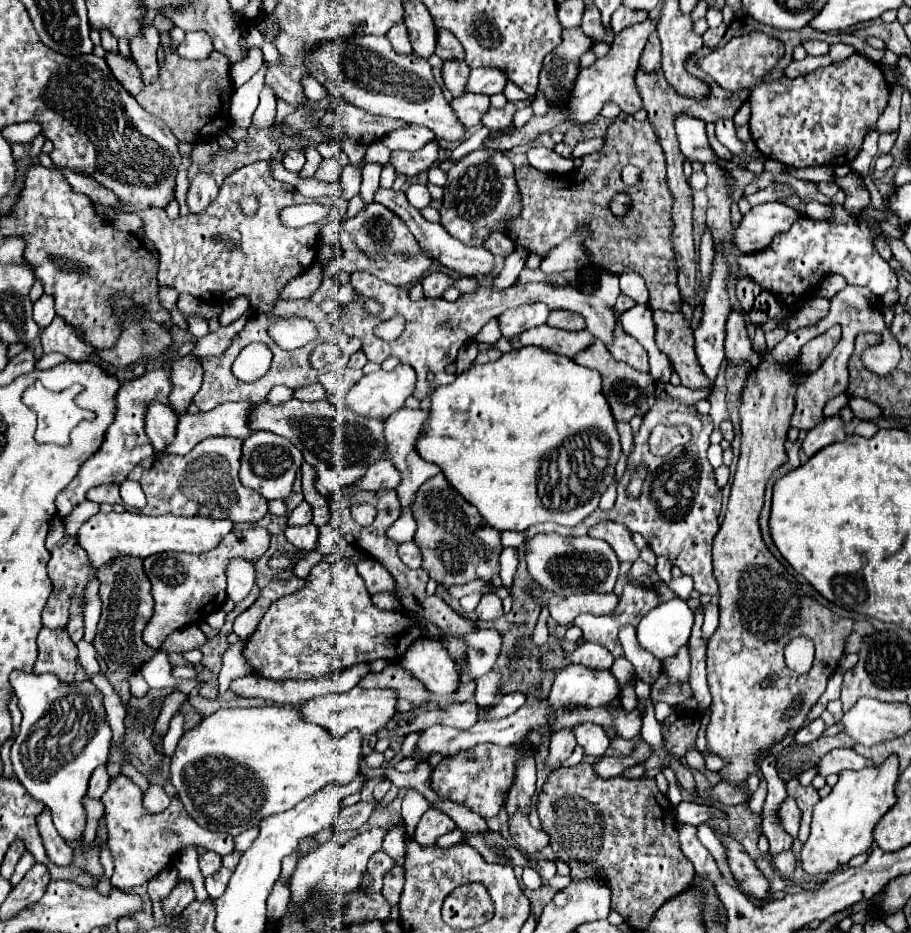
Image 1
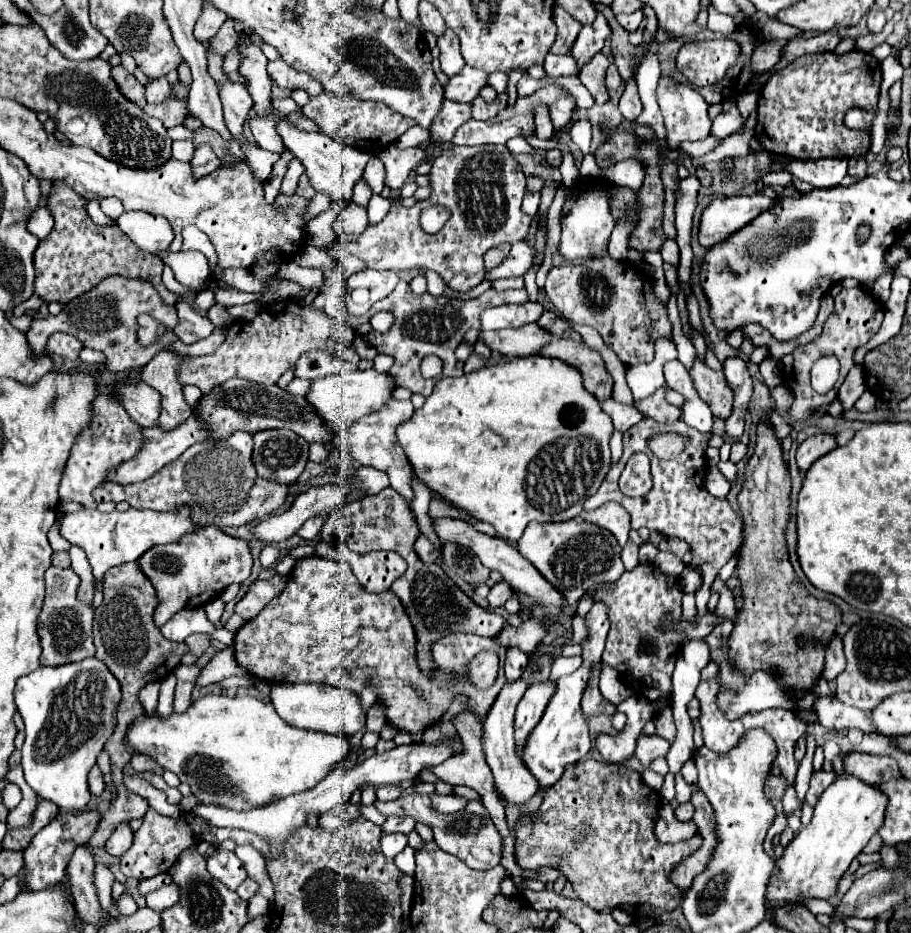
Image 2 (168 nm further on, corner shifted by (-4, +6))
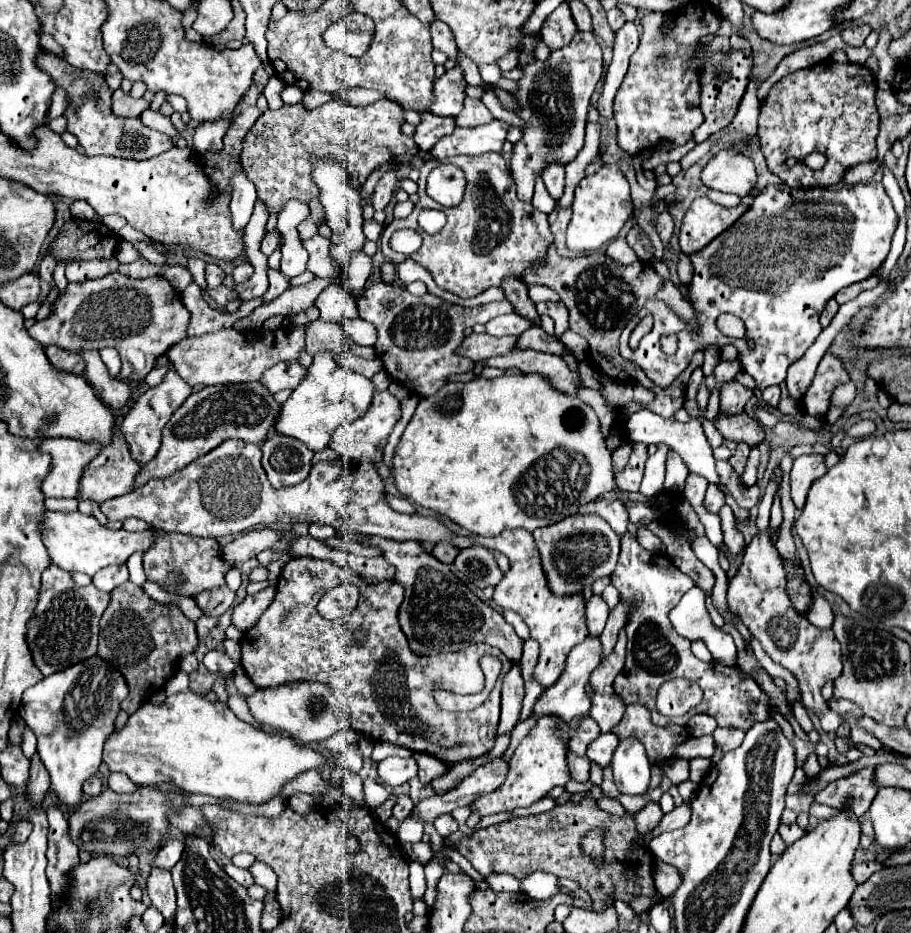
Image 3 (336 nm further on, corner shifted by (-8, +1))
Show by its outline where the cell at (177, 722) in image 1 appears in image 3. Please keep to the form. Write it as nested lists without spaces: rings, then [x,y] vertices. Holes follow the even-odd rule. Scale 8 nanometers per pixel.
[[[211,650],[203,658],[203,664],[209,668],[209,672],[219,672],[219,674],[225,674],[225,676],[231,676],[233,670],[235,670],[233,660],[223,650]]]

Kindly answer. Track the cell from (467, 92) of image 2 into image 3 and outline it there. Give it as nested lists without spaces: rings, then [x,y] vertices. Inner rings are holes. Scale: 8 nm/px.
[[[459,66],[447,70],[433,84],[435,102],[427,108],[427,112],[435,114],[435,116],[457,116],[463,108],[465,86],[467,86],[467,82],[463,80]]]

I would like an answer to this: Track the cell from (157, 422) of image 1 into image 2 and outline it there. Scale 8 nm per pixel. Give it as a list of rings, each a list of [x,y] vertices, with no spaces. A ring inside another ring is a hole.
[[[139,381],[139,385],[119,387],[117,393],[135,423],[141,427],[157,427],[161,409],[161,397],[157,395],[157,389],[151,389],[151,385]]]

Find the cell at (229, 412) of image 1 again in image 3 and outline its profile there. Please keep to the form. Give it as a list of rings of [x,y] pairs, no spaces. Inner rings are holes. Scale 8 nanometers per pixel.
[[[117,432],[111,446],[101,450],[85,466],[77,500],[93,500],[101,504],[105,500],[127,494],[131,492],[135,474],[139,470],[141,464],[131,458],[123,434]]]

